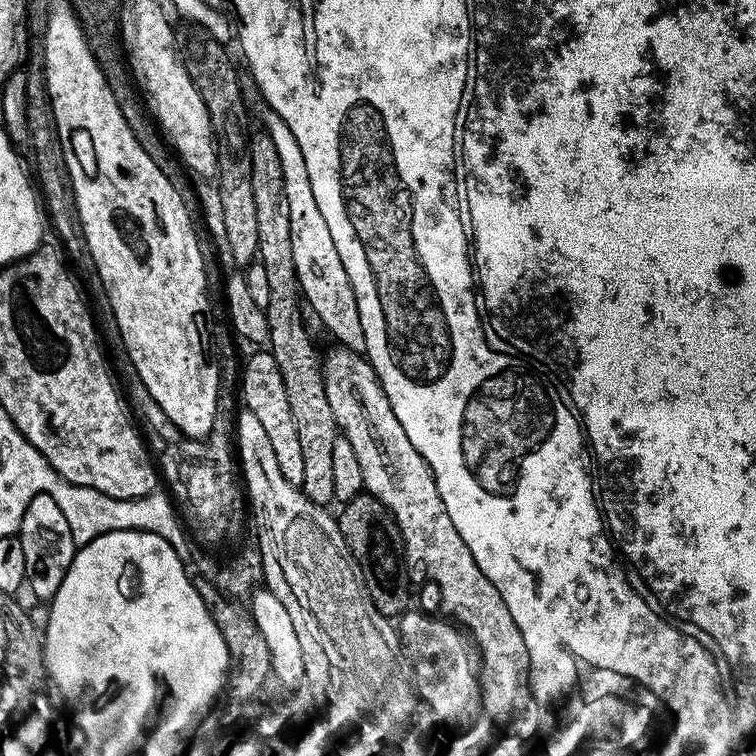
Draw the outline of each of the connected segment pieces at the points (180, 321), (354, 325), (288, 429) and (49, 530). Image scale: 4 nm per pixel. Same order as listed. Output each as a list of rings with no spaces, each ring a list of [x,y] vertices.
[[[64,2],[64,4],[51,5],[48,8],[48,21],[45,23],[43,37],[43,52],[44,78],[48,102],[52,107],[57,138],[61,142],[61,150],[65,158],[64,170],[72,186],[72,195],[75,197],[78,228],[81,233],[84,231],[84,244],[88,247],[89,258],[96,263],[96,276],[104,283],[105,293],[103,292],[103,295],[116,315],[118,330],[122,334],[124,349],[128,351],[128,357],[132,363],[132,371],[138,374],[138,378],[142,378],[150,398],[156,403],[158,408],[163,410],[169,425],[181,437],[203,441],[205,438],[213,435],[215,428],[212,427],[218,423],[216,407],[218,406],[218,390],[220,389],[220,365],[214,359],[214,356],[212,360],[211,354],[208,353],[207,294],[209,295],[210,289],[208,279],[204,273],[202,254],[198,250],[198,237],[196,237],[192,229],[190,214],[186,214],[186,206],[182,206],[182,198],[178,194],[178,190],[174,190],[174,186],[170,186],[170,178],[166,178],[166,174],[162,174],[162,170],[158,170],[158,162],[154,162],[154,158],[150,158],[150,154],[146,154],[146,150],[135,138],[133,131],[130,130],[130,125],[126,122],[126,118],[122,116],[122,110],[118,110],[118,102],[114,98],[114,93],[110,90],[110,86],[107,85],[106,78],[99,68],[94,54],[91,53],[88,39],[84,36],[84,27],[80,25],[80,17],[76,15],[71,3]]]
[[[279,122],[273,124],[270,131],[286,178],[286,198],[290,202],[290,238],[294,242],[294,266],[303,299],[318,310],[325,333],[329,337],[332,335],[337,345],[363,353],[366,338],[362,334],[362,318],[358,318],[358,302],[354,298],[346,266],[342,266],[342,258],[338,258],[334,238],[330,238],[330,230],[322,219],[322,210],[318,202],[314,202],[310,174],[306,174],[306,162],[302,162],[302,149],[287,126]]]
[[[271,351],[253,352],[256,353],[245,364],[243,361],[242,375],[238,380],[238,392],[242,397],[243,407],[252,412],[266,430],[270,447],[274,449],[274,458],[278,458],[278,470],[282,470],[282,478],[299,486],[303,473],[302,446],[298,443],[298,426],[294,426],[294,414],[290,410],[289,400],[286,399],[286,386],[278,371],[278,362],[274,362]]]
[[[39,492],[30,498],[26,514],[22,514],[18,535],[22,542],[22,554],[26,554],[24,583],[27,591],[32,591],[44,602],[50,602],[58,594],[58,586],[62,586],[62,578],[66,578],[66,570],[70,570],[78,551],[71,537],[70,524],[66,522],[66,514],[62,514],[62,506],[58,506],[50,494]]]

